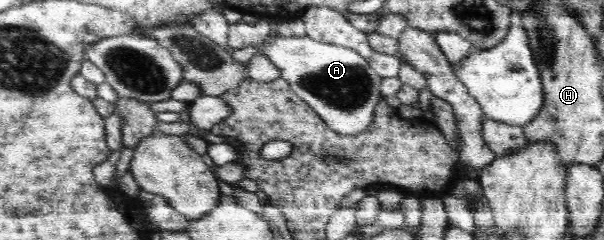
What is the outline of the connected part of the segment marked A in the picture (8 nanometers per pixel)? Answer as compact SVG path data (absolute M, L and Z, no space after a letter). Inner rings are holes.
M308 36L270 38L259 54L266 55L290 88L340 136L357 136L374 121L375 109L384 98L382 77L359 52L340 45L314 41Z

